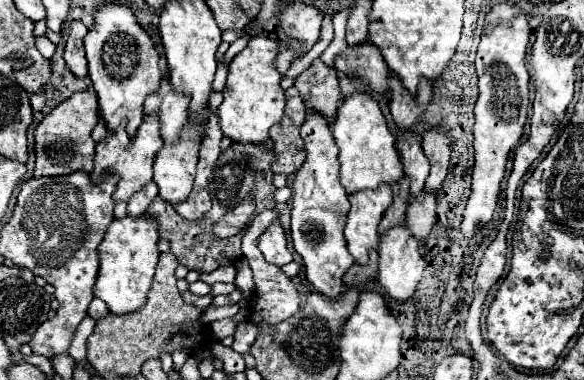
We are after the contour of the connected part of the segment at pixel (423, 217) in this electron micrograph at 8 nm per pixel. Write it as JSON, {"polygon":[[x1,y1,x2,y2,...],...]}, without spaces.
{"polygon":[[422,191,410,195,408,199,408,219,410,231,416,235,418,243,426,243,426,237,436,223,436,197,432,191]]}

